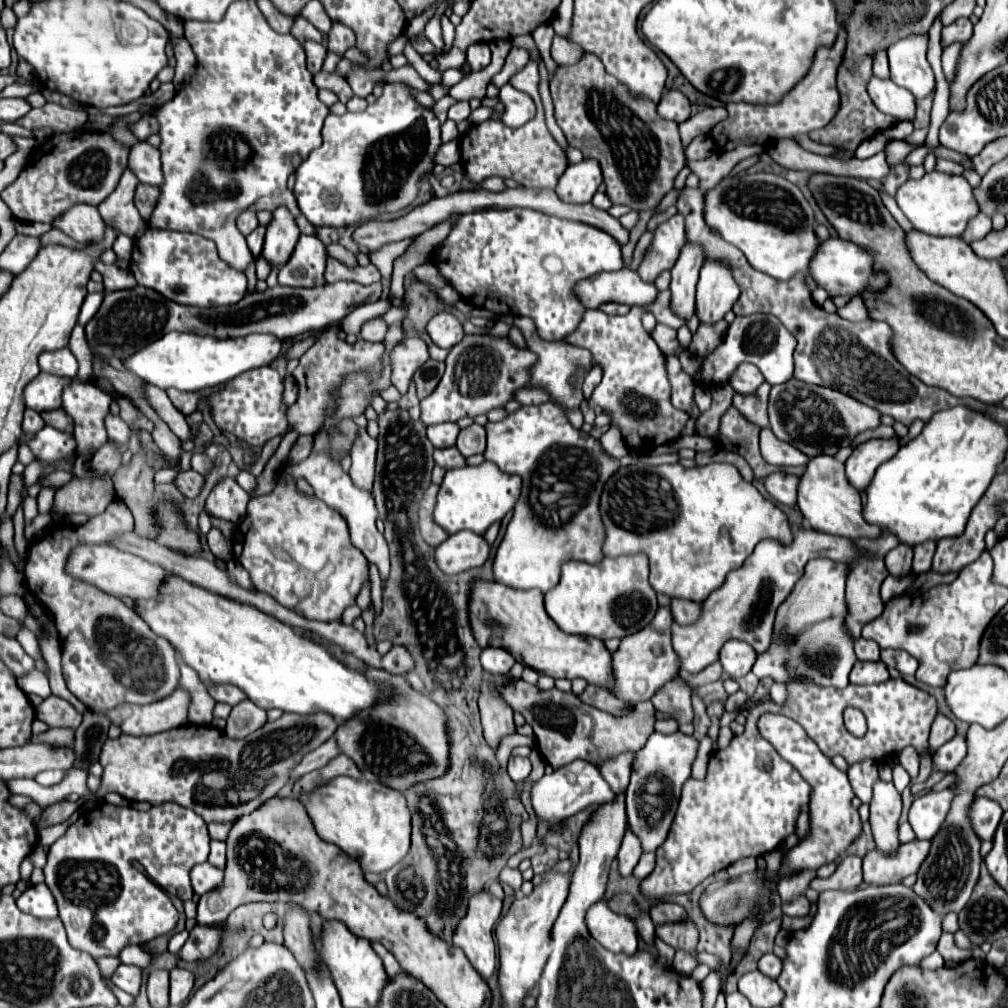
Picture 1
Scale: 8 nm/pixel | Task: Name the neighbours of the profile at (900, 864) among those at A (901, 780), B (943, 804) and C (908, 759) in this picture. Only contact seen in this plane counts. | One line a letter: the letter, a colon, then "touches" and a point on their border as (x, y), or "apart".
A: apart
B: touches (923, 839)
C: apart

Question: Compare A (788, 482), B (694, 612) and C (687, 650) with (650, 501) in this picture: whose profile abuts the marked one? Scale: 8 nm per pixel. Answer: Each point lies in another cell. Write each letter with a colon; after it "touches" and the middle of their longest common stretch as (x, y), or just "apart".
A: touches (773, 501)
B: touches (687, 599)
C: touches (747, 558)

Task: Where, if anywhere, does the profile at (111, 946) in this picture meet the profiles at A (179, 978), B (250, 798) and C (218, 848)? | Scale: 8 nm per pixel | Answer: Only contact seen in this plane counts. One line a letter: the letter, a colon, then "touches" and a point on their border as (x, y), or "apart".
A: apart
B: touches (185, 807)
C: touches (209, 850)

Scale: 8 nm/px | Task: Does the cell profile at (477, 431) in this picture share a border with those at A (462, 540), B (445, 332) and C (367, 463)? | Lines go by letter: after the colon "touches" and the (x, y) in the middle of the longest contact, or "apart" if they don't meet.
A: apart
B: apart
C: apart

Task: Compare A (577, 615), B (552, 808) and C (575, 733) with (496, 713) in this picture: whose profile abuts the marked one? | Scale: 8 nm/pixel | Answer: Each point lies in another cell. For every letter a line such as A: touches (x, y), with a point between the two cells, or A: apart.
A: apart
B: apart
C: touches (500, 697)

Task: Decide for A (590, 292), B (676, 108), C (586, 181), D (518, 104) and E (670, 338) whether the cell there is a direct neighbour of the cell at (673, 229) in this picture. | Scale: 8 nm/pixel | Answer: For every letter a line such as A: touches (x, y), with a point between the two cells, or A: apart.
A: touches (643, 279)
B: apart
C: apart
D: apart
E: apart

